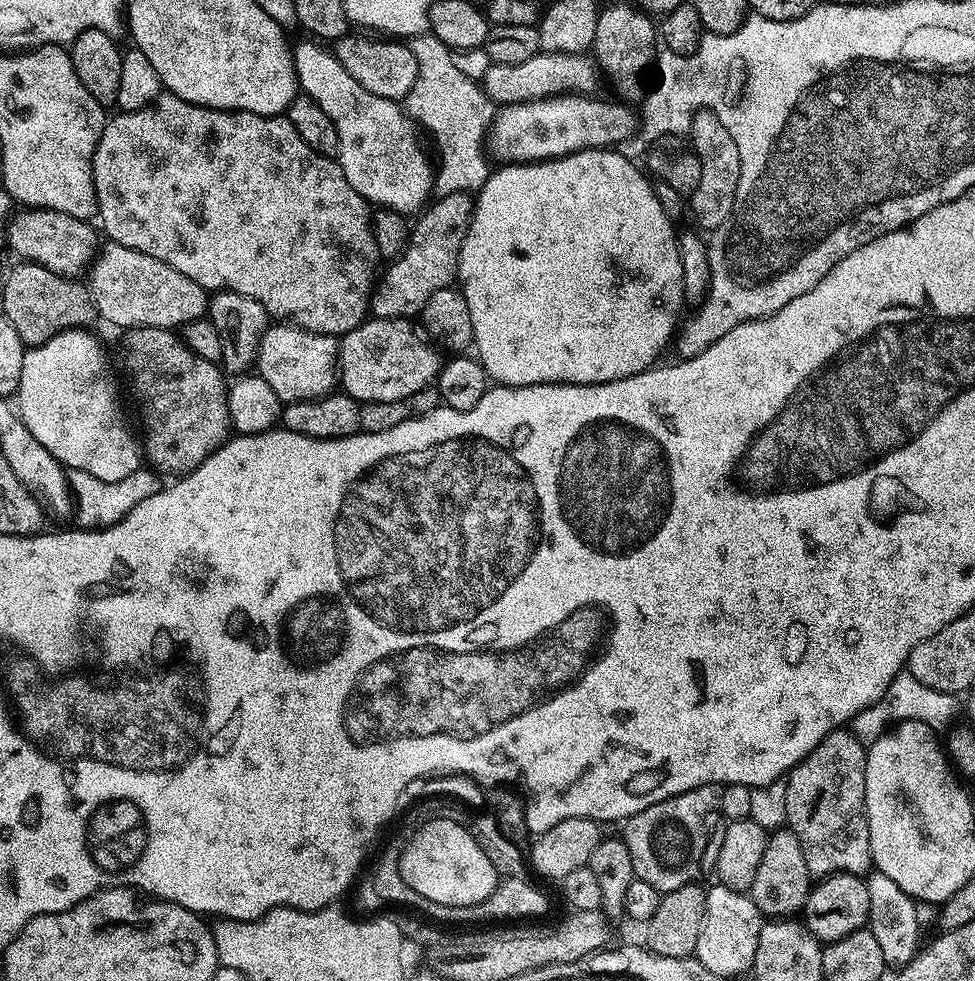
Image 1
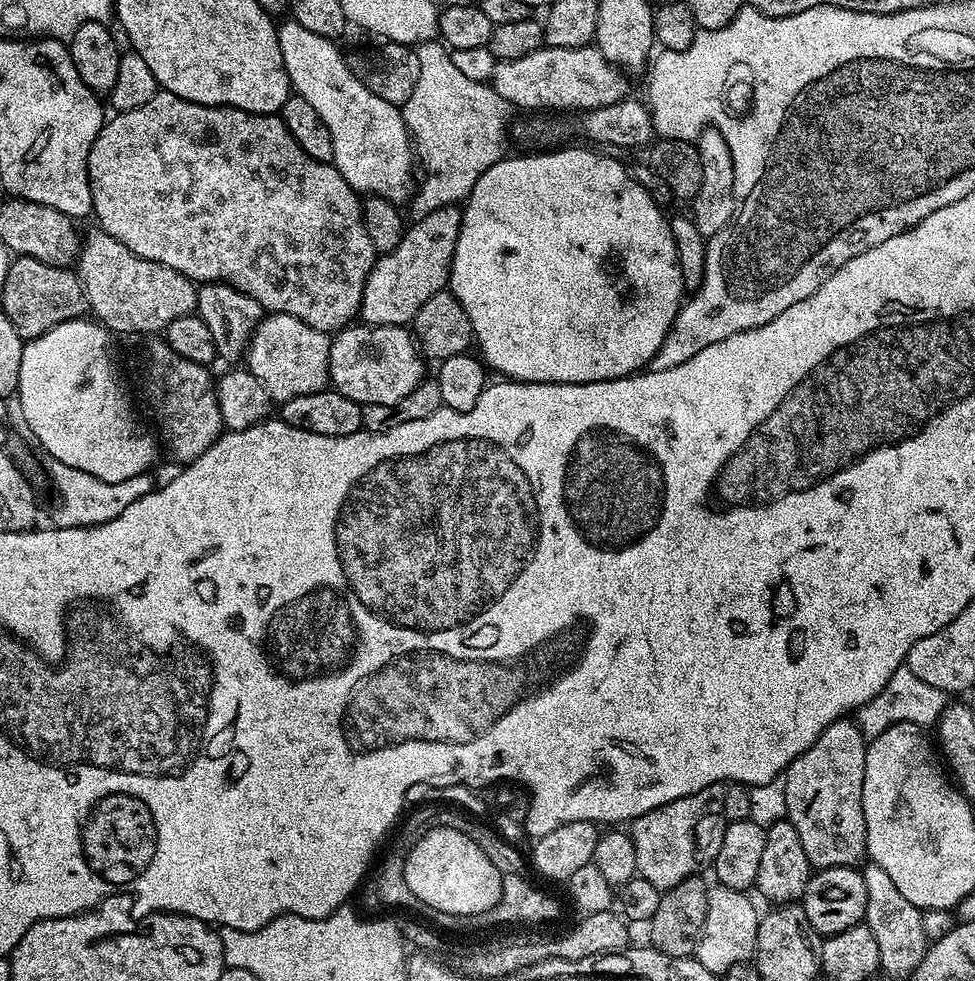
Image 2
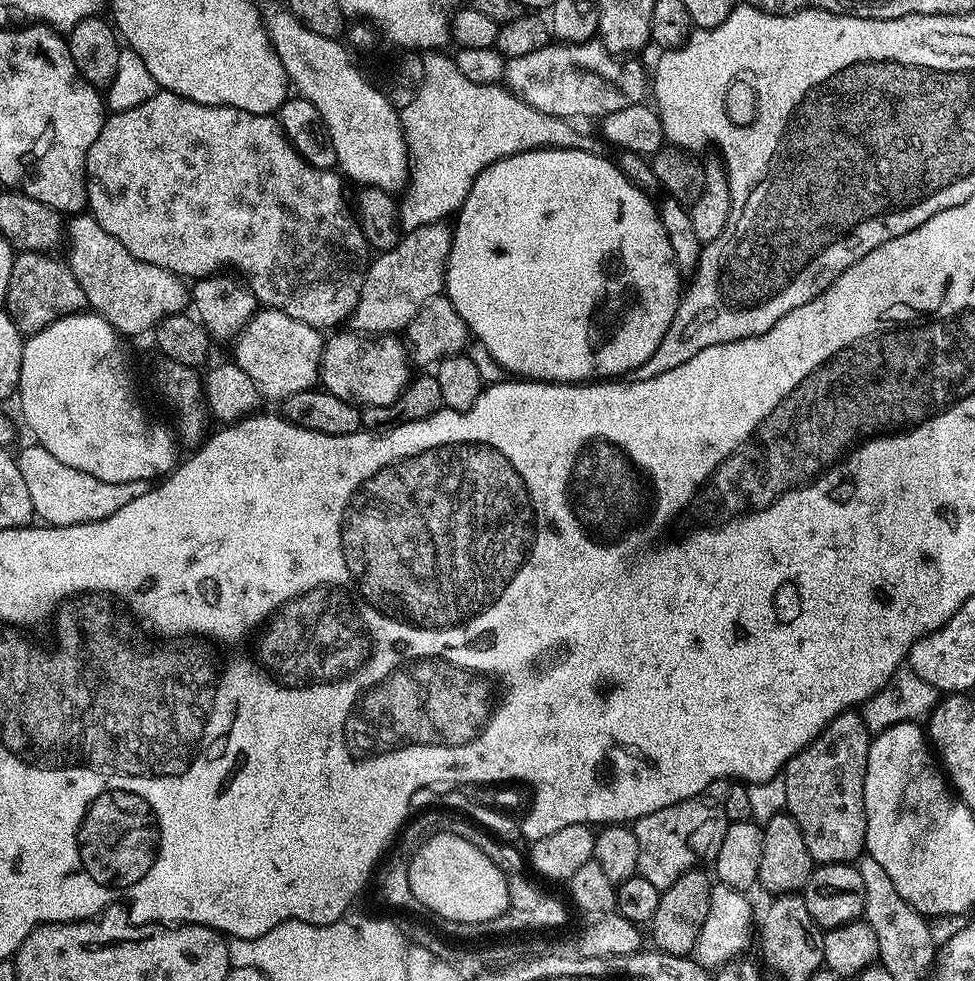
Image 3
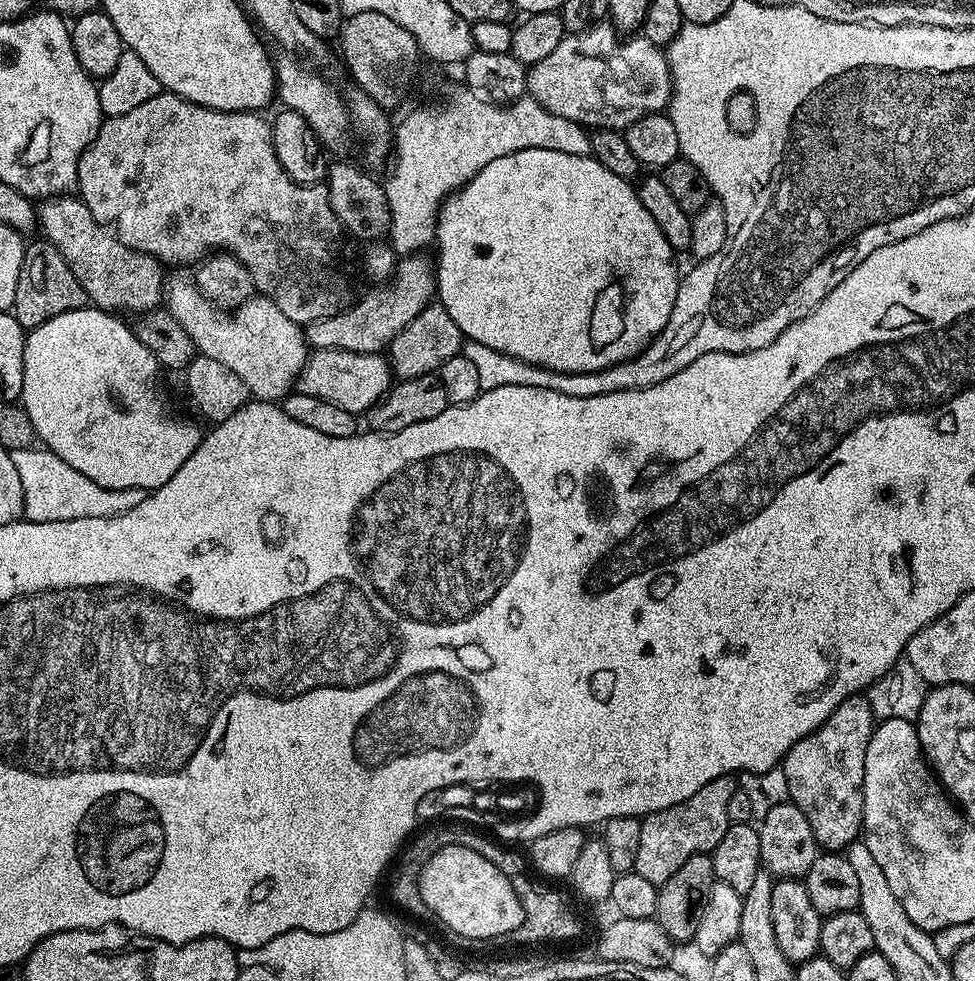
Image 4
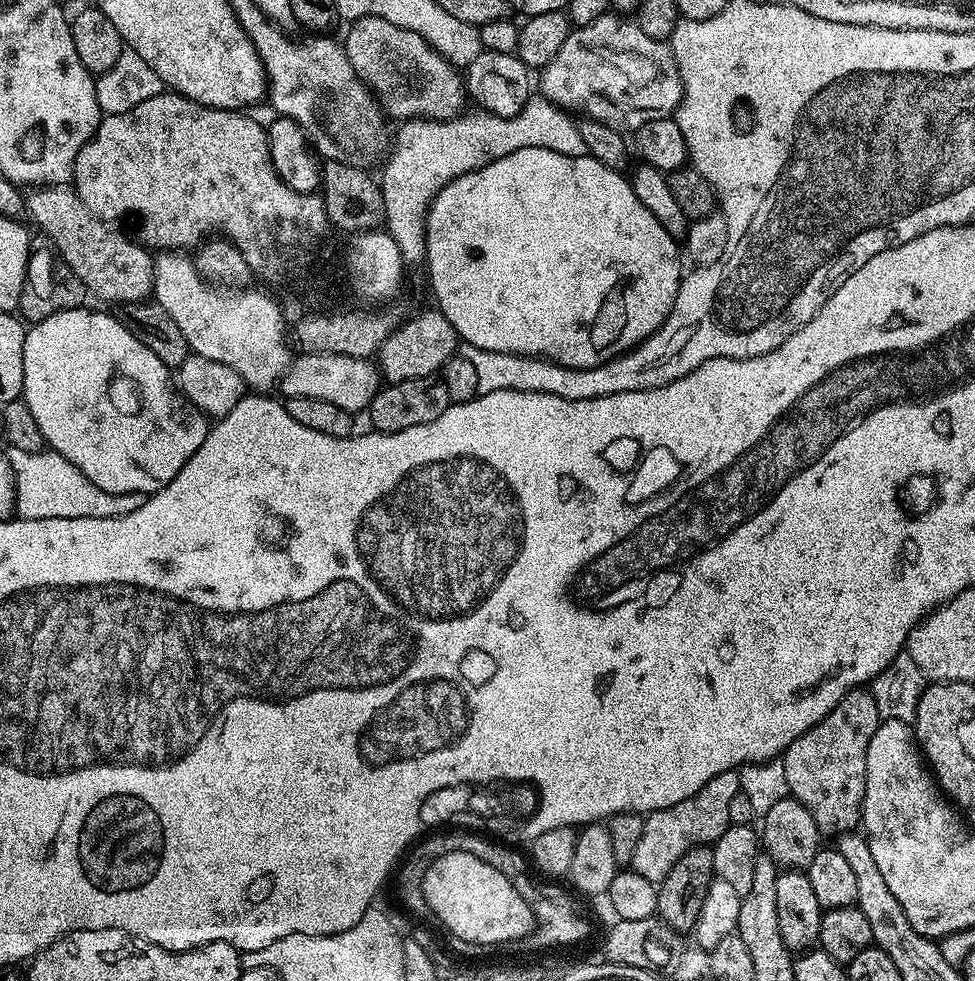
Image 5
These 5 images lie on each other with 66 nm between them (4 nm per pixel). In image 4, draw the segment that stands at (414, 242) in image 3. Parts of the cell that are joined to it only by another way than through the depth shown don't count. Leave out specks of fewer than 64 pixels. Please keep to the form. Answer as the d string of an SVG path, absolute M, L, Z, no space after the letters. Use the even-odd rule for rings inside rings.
M424 252L402 256L397 259L386 286L376 286L373 292L366 293L357 304L355 301L336 316L307 325L306 339L313 349L337 348L380 354L402 329L410 326L410 322L414 322L414 318L433 303L435 296L436 266L433 257Z

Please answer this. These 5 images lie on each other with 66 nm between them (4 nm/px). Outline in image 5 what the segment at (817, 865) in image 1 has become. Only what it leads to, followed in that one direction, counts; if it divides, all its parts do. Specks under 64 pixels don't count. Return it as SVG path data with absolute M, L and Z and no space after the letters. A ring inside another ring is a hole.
M864 686L851 688L826 718L790 742L783 752L791 799L810 810L821 833L851 832L861 823L866 794L866 750L870 750L870 738L874 738L880 721L878 702L874 702L871 691Z

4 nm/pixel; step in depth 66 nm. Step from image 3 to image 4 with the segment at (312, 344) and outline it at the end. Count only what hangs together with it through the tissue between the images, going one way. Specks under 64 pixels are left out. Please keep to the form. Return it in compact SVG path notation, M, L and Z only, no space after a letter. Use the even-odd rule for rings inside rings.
M169 275L166 280L166 311L178 318L199 355L214 358L214 362L222 362L222 366L234 370L257 400L283 401L293 391L310 355L305 329L290 322L274 302L259 294L253 295L233 312L218 310L198 290L195 279Z

